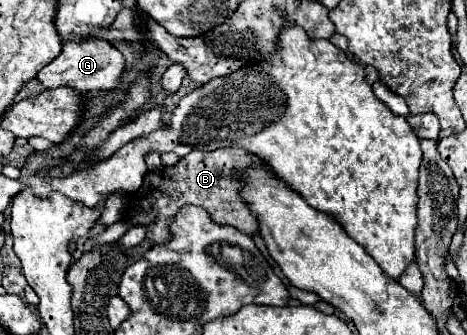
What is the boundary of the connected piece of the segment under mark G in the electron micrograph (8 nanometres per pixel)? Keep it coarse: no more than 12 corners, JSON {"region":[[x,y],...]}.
{"region":[[110,41],[64,43],[36,77],[48,89],[116,89],[124,55]]}

